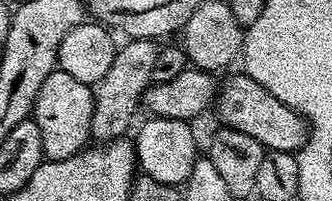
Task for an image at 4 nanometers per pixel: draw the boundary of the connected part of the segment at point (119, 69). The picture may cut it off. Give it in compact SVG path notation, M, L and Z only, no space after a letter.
M126 39L117 49L115 62L103 74L103 78L93 88L93 117L91 118L92 139L97 142L108 142L110 140L119 140L126 135L125 131L129 127L132 129L133 115L137 112L137 107L142 107L144 94L151 85L151 70L155 63L155 56L159 47L156 39Z

